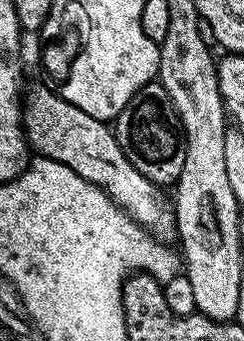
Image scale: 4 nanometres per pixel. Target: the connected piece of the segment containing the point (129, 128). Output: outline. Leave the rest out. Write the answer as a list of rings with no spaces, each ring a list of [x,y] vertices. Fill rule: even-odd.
[[[158,83],[141,87],[129,103],[119,112],[113,122],[115,138],[121,143],[121,151],[149,179],[160,187],[174,186],[176,179],[185,167],[186,141],[183,139],[183,127],[179,123],[179,116],[173,107],[173,99],[169,99],[169,91]]]

